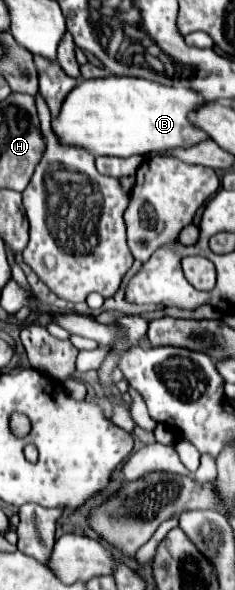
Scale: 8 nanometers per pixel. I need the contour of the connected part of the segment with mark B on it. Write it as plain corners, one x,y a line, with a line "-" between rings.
105,76
83,80
65,98
59,114
51,118
53,134
63,146
79,146
95,156
133,156
187,148
207,140
203,130
189,124
187,114
205,100
189,88
173,88
143,78

